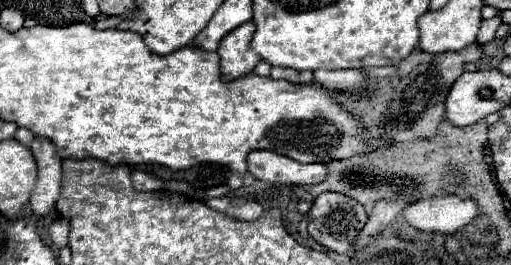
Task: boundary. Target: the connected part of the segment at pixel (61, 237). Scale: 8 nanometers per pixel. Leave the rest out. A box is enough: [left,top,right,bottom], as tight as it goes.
[50,218,70,248]

